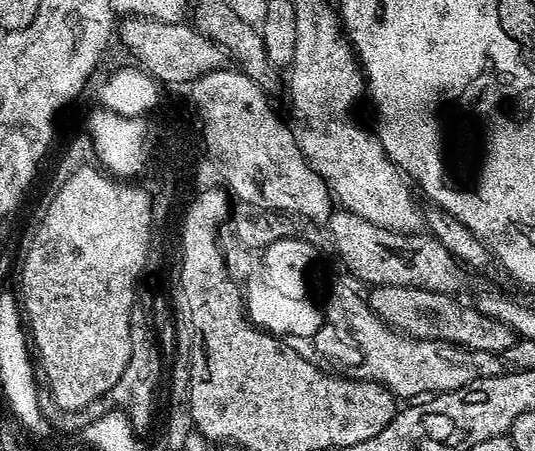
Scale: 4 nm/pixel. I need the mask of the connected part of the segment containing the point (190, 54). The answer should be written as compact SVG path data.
M127 16L118 23L117 38L124 42L133 53L139 57L142 69L160 83L185 82L190 83L200 75L211 70L224 69L225 51L212 38L207 38L194 25L186 21L159 22L155 18Z

